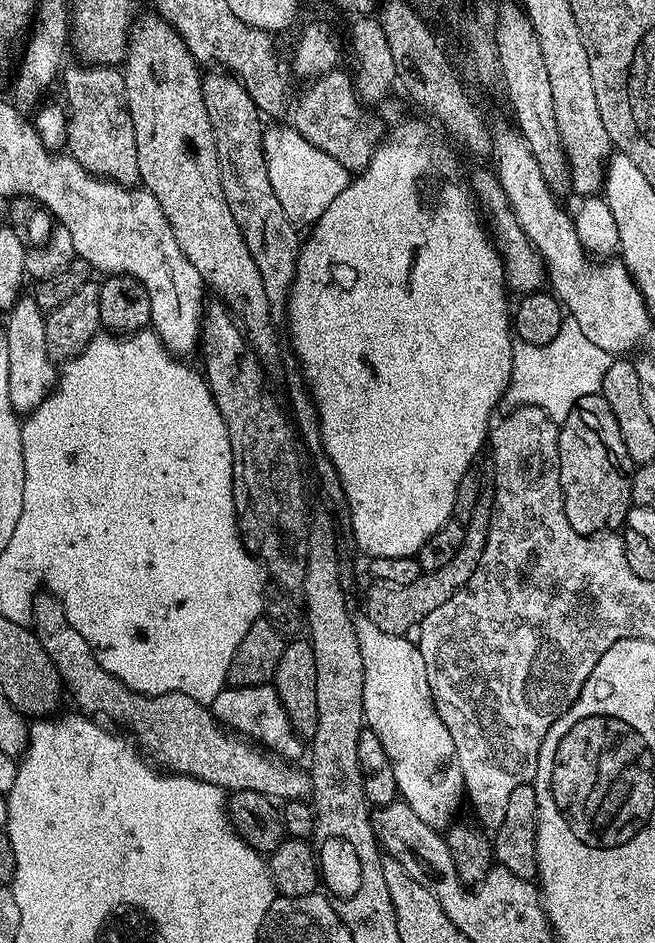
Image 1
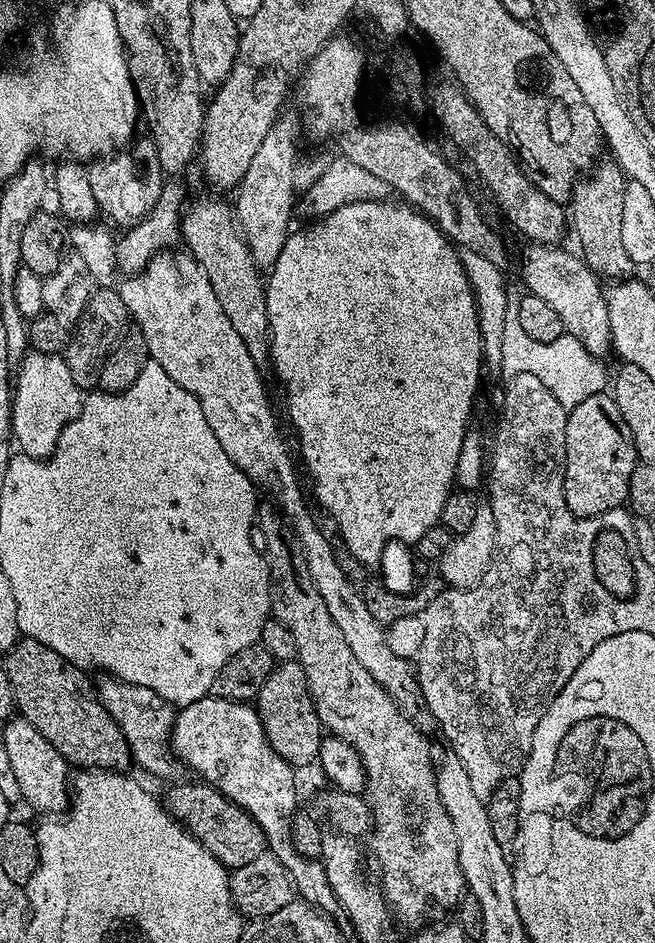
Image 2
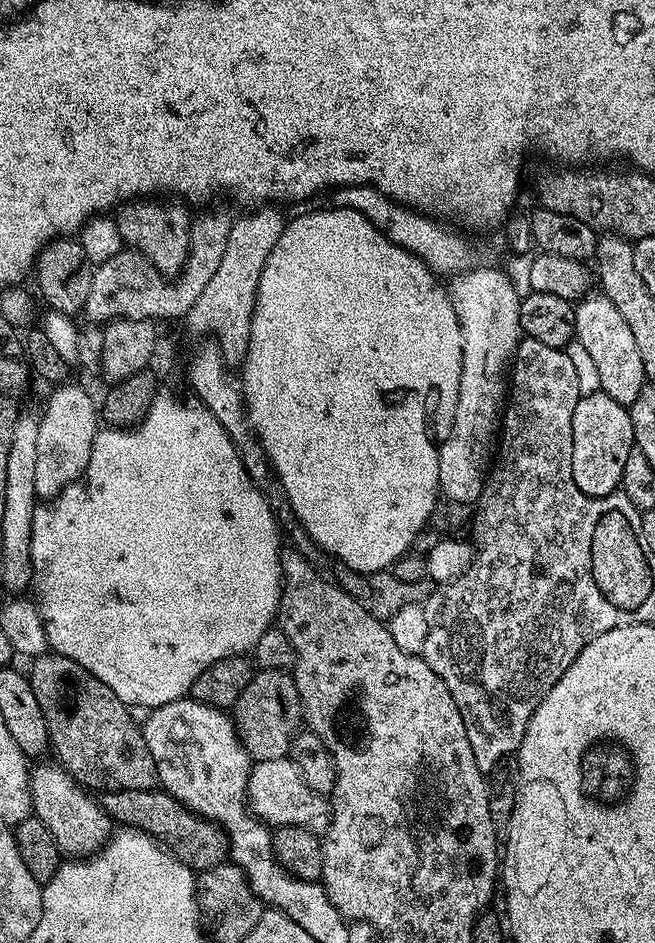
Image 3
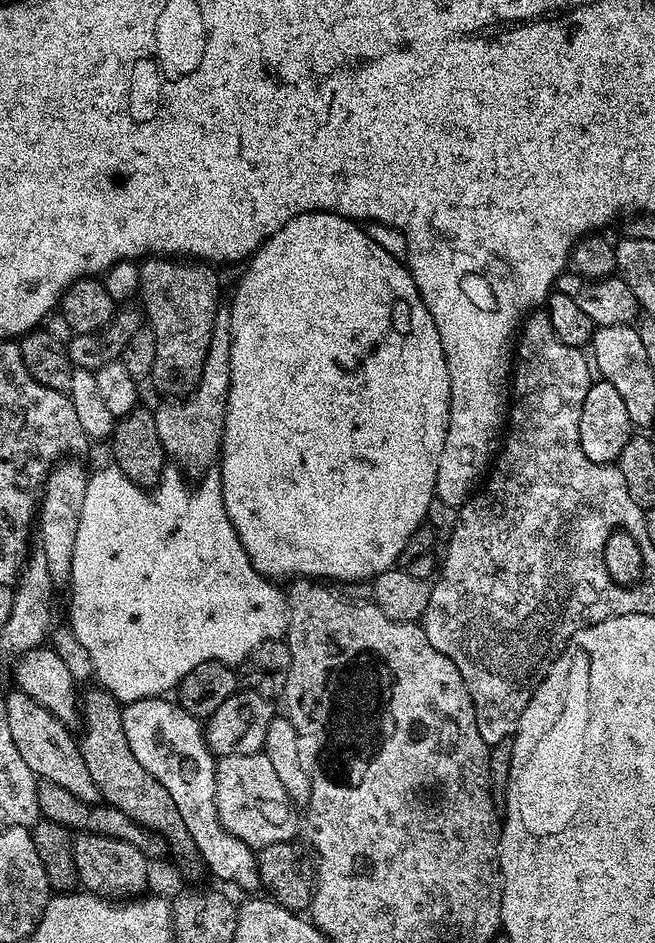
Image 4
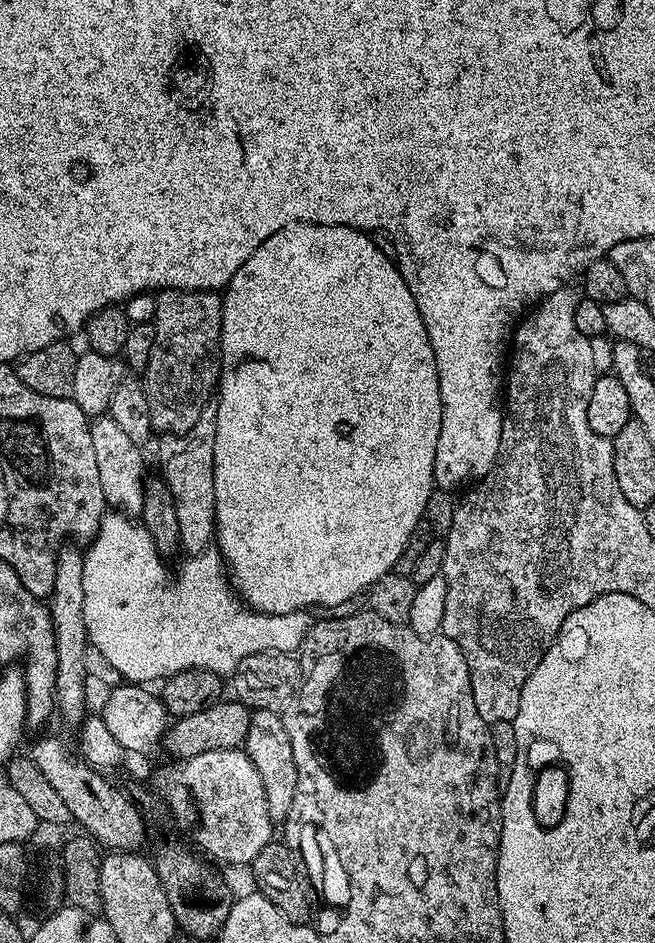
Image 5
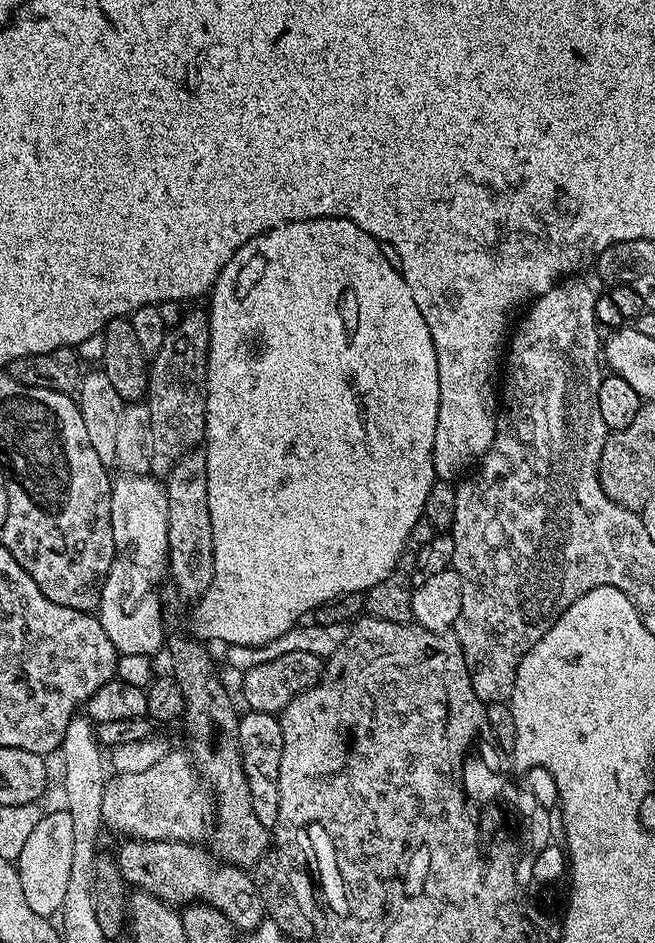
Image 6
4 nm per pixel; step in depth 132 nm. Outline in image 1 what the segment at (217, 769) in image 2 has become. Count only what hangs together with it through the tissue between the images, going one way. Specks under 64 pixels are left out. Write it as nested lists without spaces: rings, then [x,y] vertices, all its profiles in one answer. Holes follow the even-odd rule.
[[[271,683],[245,688],[226,686],[210,702],[212,715],[225,728],[257,743],[261,748],[274,753],[282,760],[299,761],[299,756],[306,752],[305,741],[294,730],[275,687]]]

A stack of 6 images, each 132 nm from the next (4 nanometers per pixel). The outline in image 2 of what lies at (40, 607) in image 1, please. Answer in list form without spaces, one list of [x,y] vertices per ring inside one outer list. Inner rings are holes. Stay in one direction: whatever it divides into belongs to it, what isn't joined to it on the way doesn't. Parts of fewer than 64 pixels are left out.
[[[105,675],[103,679],[101,684],[99,681],[95,685],[96,694],[102,706],[106,706],[110,718],[118,722],[132,751],[132,764],[160,780],[183,781],[186,769],[183,762],[172,753],[172,727],[176,721],[177,709],[146,686],[110,675]]]

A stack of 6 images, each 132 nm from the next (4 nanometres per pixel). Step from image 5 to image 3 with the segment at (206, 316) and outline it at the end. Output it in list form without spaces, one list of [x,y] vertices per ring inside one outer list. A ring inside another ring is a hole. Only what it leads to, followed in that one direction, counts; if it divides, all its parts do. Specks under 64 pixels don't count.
[[[137,198],[115,209],[114,219],[118,234],[129,249],[142,253],[164,276],[176,278],[184,271],[188,247],[192,244],[190,216],[172,204],[163,204],[160,198]]]

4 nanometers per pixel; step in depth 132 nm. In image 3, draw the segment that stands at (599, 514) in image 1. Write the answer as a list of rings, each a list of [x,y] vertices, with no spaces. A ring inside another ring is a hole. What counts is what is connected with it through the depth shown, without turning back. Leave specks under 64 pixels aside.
[[[601,391],[581,395],[578,406],[574,406],[572,423],[572,473],[578,490],[587,496],[609,496],[617,491],[635,442],[634,426],[625,405]]]

